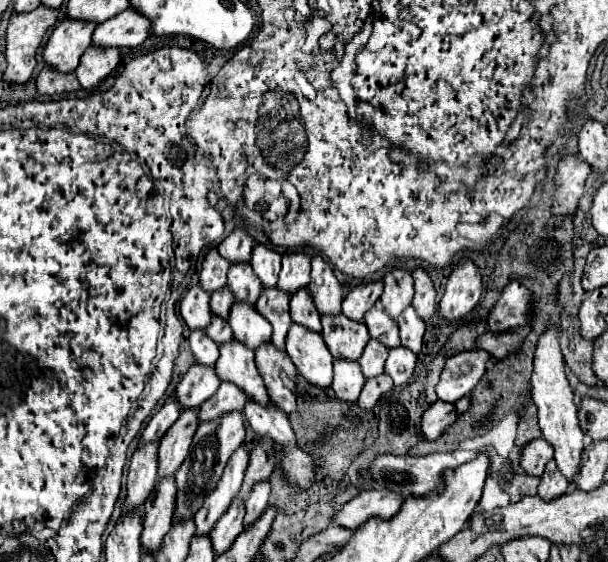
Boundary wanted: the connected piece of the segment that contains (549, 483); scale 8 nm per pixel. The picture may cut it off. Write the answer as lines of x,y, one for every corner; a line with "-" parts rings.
554,459
546,463
544,475
540,477
540,485
538,485
538,495
544,501
550,501
554,497
560,497
562,493
566,493
568,489
568,479
558,471

